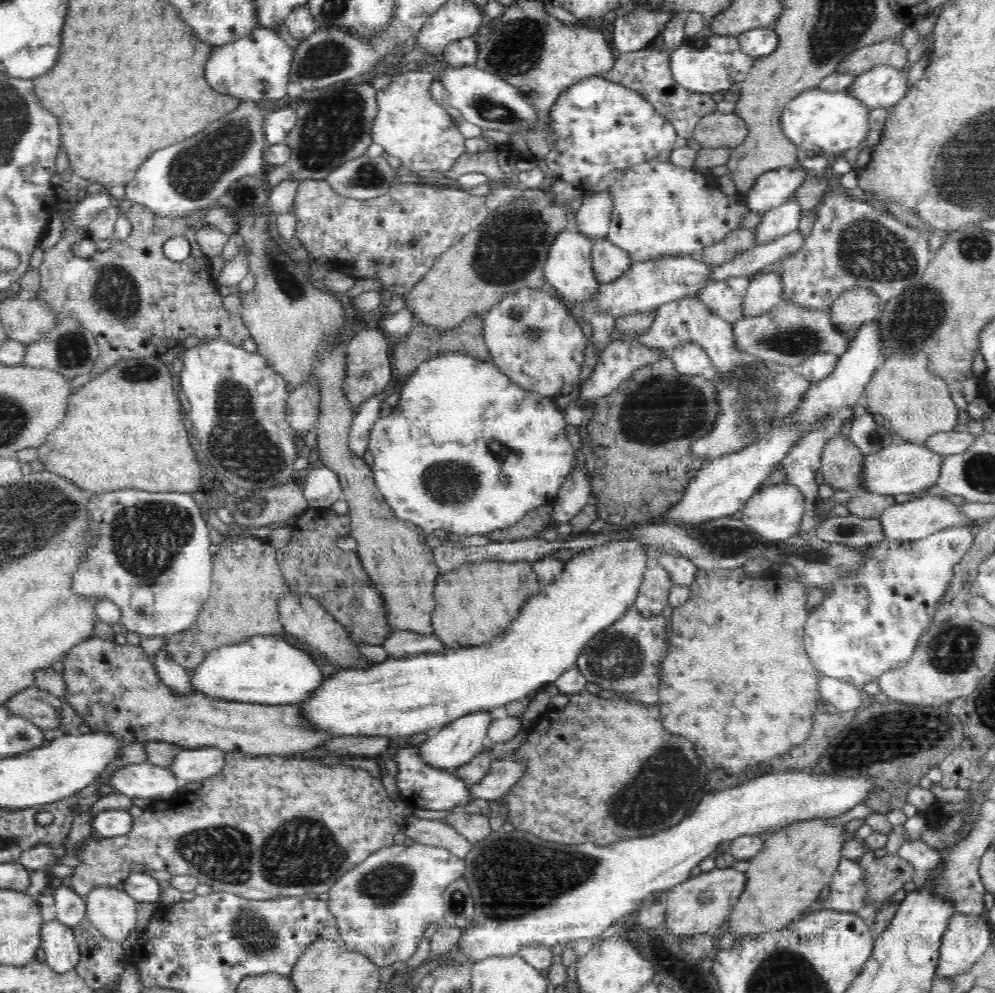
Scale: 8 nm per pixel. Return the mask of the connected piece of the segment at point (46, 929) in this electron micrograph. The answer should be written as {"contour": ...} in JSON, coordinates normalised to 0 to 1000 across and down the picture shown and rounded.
{"contour":[[[49,923],[40,937],[40,954],[46,963],[45,970],[58,980],[74,976],[80,967],[80,956],[71,934]]]}

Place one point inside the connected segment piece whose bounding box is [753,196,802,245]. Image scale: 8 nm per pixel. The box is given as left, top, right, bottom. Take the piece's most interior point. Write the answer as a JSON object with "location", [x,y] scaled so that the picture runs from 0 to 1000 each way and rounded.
{"location":[787,221]}

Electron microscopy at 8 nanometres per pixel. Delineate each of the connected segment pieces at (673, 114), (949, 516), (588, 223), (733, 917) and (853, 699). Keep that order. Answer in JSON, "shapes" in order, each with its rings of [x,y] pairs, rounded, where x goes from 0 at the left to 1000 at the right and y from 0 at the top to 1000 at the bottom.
{"shapes":[[[[660,43],[641,52],[623,54],[617,67],[605,74],[603,78],[638,91],[657,107],[657,110],[678,129],[680,137],[686,140],[696,137],[699,126],[710,115],[721,112],[721,104],[716,101],[715,95],[701,94],[680,86],[674,75],[673,53],[667,52]]],[[[933,498],[920,502],[909,507],[893,510],[883,523],[890,542],[899,544],[927,544],[935,541],[945,534],[955,533],[963,530],[976,530],[977,526],[965,517],[965,513],[951,501],[945,498]]],[[[603,192],[596,196],[589,197],[582,208],[579,210],[579,232],[595,241],[608,239],[612,234],[616,208],[616,199],[613,194]]],[[[813,825],[800,827],[785,833],[781,839],[769,846],[767,853],[756,863],[751,865],[751,884],[748,896],[742,903],[736,918],[731,925],[730,935],[737,938],[739,947],[743,948],[752,942],[763,942],[774,937],[786,937],[796,927],[807,922],[807,918],[816,910],[824,906],[822,900],[836,886],[843,868],[846,865],[844,854],[851,848],[852,838],[848,831],[832,831],[828,825]]],[[[825,680],[822,695],[825,703],[844,717],[864,714],[870,709],[866,694],[846,684]]]]}

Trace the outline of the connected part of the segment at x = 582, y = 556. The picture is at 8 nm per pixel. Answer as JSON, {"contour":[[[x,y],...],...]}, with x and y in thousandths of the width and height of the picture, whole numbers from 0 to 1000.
{"contour":[[[635,543],[616,545],[612,548],[601,550],[600,552],[578,556],[578,560],[575,564],[568,568],[567,575],[563,576],[554,588],[545,592],[543,597],[538,598],[531,606],[529,606],[529,609],[522,614],[521,620],[514,626],[513,630],[501,640],[501,642],[495,642],[491,648],[485,650],[468,653],[458,652],[457,654],[448,653],[446,656],[442,657],[420,659],[418,661],[410,661],[402,664],[391,664],[380,669],[372,668],[368,671],[350,673],[347,676],[327,684],[326,687],[324,687],[324,691],[322,691],[312,703],[299,707],[299,710],[304,710],[304,719],[302,720],[304,720],[304,724],[306,724],[310,730],[318,732],[320,736],[330,738],[332,743],[347,742],[350,740],[392,742],[401,747],[402,743],[406,740],[414,741],[420,737],[430,737],[433,739],[470,718],[475,718],[476,716],[492,716],[494,713],[508,711],[511,707],[515,707],[515,705],[523,705],[524,703],[531,701],[531,699],[535,700],[537,697],[539,698],[539,695],[541,695],[543,691],[557,689],[558,685],[561,684],[565,678],[569,677],[569,675],[573,675],[575,671],[580,670],[581,662],[587,657],[586,653],[590,650],[590,647],[593,646],[595,641],[598,641],[599,638],[613,631],[616,626],[625,622],[631,612],[638,608],[643,596],[643,590],[645,590],[646,578],[651,572],[653,563],[651,552],[647,551],[645,547],[635,545]]]}

